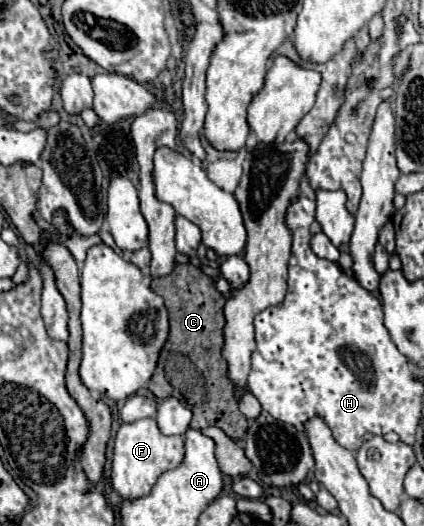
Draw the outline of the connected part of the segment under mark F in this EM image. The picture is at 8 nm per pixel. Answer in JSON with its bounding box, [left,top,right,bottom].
[111,419,185,501]

